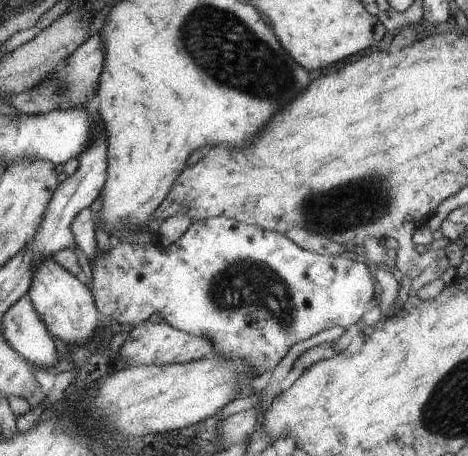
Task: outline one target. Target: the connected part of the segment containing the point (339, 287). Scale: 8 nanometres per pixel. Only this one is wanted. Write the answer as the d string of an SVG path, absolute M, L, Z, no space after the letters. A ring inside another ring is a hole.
M225 216L212 217L203 221L194 221L189 225L189 229L169 246L169 249L161 251L161 246L156 241L147 243L126 243L112 239L111 247L108 252L103 252L97 247L97 253L93 255L91 265L92 285L91 293L93 294L95 305L99 307L99 313L105 315L105 297L107 297L107 315L109 319L115 319L125 328L133 327L142 321L147 321L153 313L162 317L162 322L175 327L183 333L195 335L195 337L205 337L213 343L213 349L217 355L223 357L233 357L233 359L245 359L251 369L255 369L257 376L262 375L265 371L272 371L281 362L281 359L287 355L293 345L304 341L320 333L323 329L331 327L351 328L358 325L361 317L365 314L367 304L371 303L375 295L376 280L369 271L367 265L347 259L347 257L332 255L317 255L301 249L295 245L287 236L279 235L272 231L263 231L259 227L251 227L246 223L239 223L234 219L227 219Z

